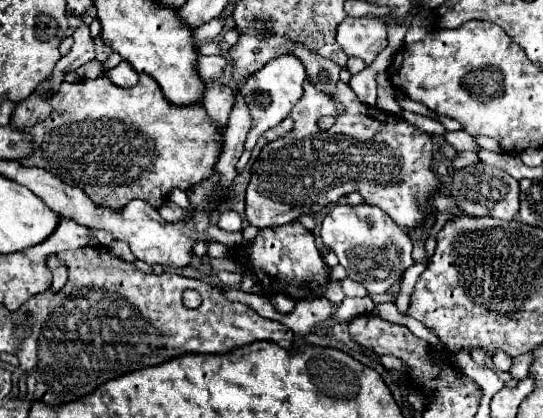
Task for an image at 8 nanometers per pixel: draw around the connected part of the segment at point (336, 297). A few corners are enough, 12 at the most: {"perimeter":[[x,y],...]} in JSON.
{"perimeter":[[329,279],[323,289],[327,297],[335,307],[345,299],[339,283]]}

